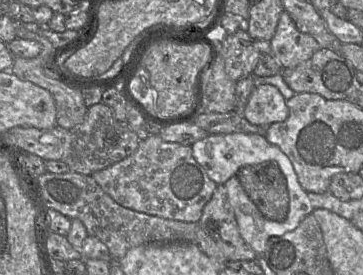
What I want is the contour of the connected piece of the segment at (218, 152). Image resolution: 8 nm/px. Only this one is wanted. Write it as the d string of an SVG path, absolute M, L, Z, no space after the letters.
M252 133L209 134L204 139L196 141L191 147L194 159L217 185L225 184L243 166L275 161L285 175L288 190L291 192L292 164L280 148L269 143L264 135Z

